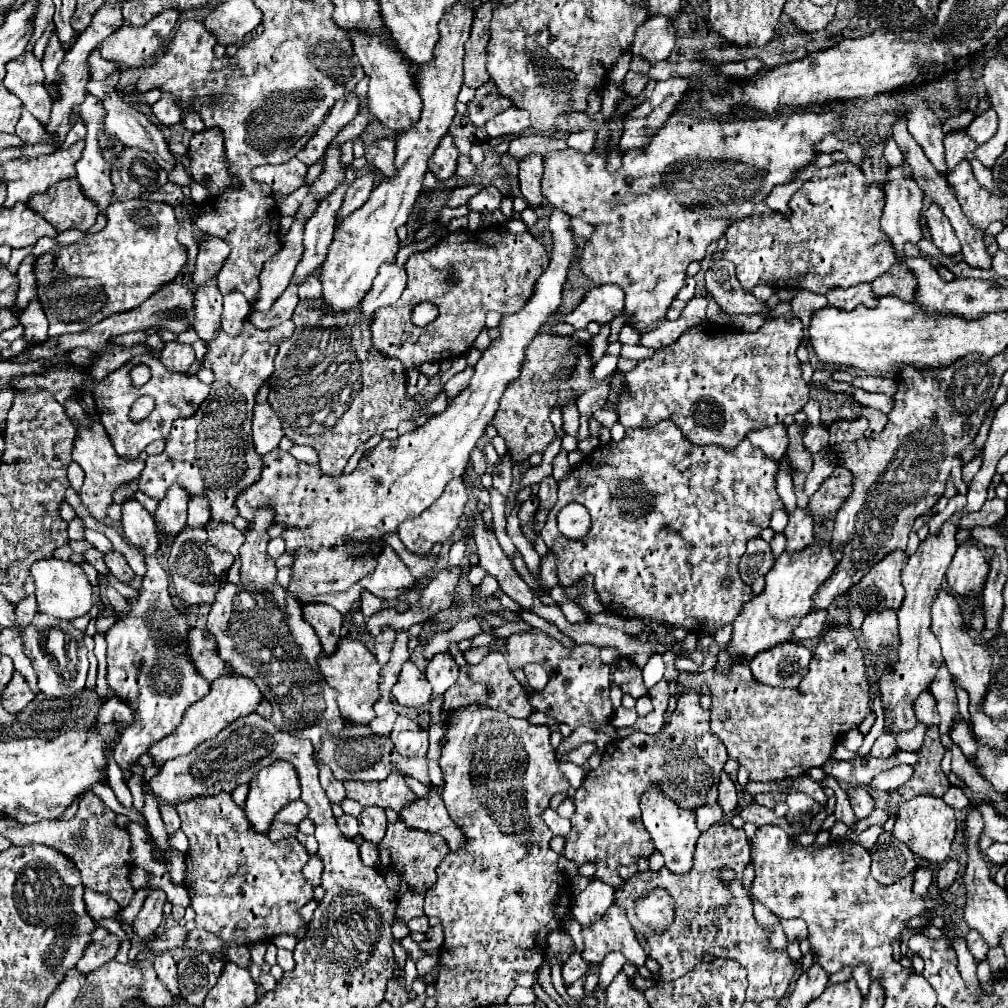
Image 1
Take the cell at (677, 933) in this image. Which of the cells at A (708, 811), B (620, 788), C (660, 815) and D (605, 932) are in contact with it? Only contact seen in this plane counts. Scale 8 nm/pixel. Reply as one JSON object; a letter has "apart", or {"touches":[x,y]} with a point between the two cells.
{"A":{"touches":[711,826]},"B":{"touches":[619,886]},"C":{"touches":[692,862]},"D":{"touches":[626,916]}}

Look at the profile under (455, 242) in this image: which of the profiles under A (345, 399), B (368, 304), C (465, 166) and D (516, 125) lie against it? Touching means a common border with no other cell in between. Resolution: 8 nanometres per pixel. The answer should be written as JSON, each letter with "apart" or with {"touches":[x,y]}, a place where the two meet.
{"A":{"touches":[380,352]},"B":{"touches":[398,298]},"C":"apart","D":"apart"}

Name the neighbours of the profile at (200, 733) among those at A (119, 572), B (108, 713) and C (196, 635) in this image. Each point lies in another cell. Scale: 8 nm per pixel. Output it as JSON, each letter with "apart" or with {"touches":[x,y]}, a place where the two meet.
{"A":"apart","B":"apart","C":{"touches":[221,675]}}

